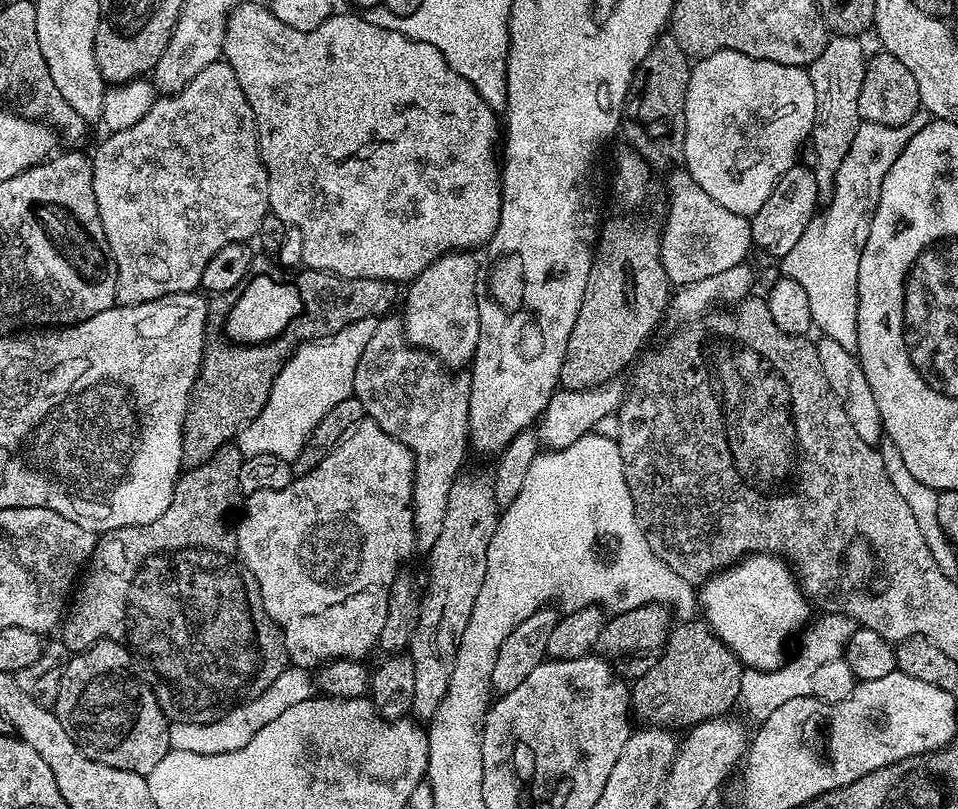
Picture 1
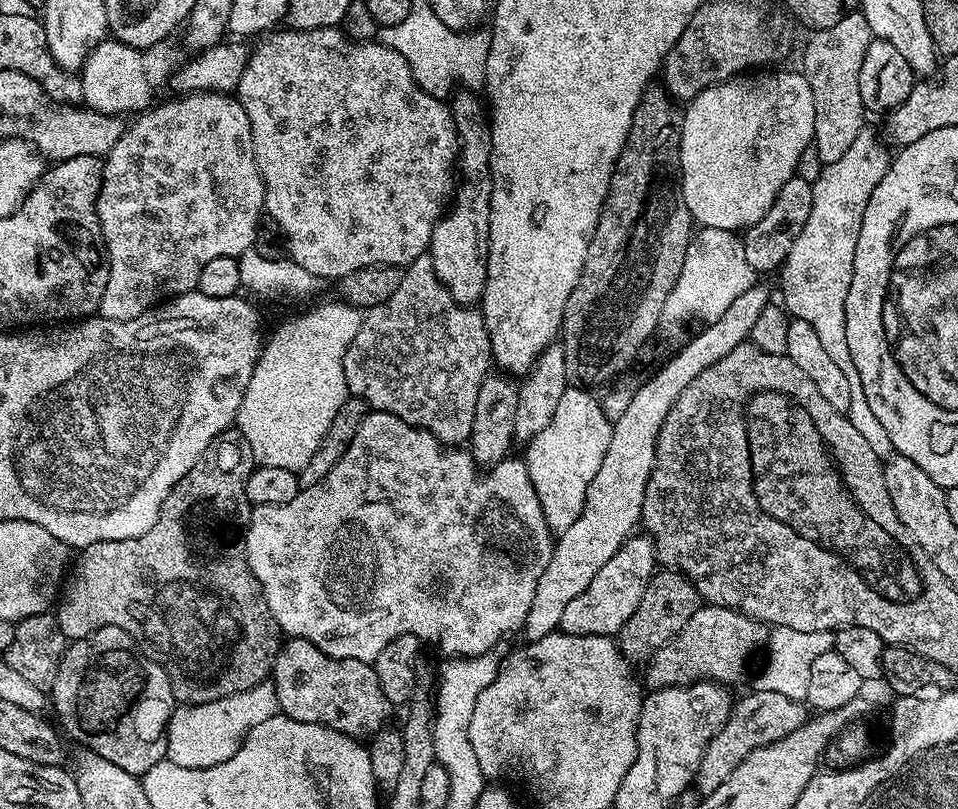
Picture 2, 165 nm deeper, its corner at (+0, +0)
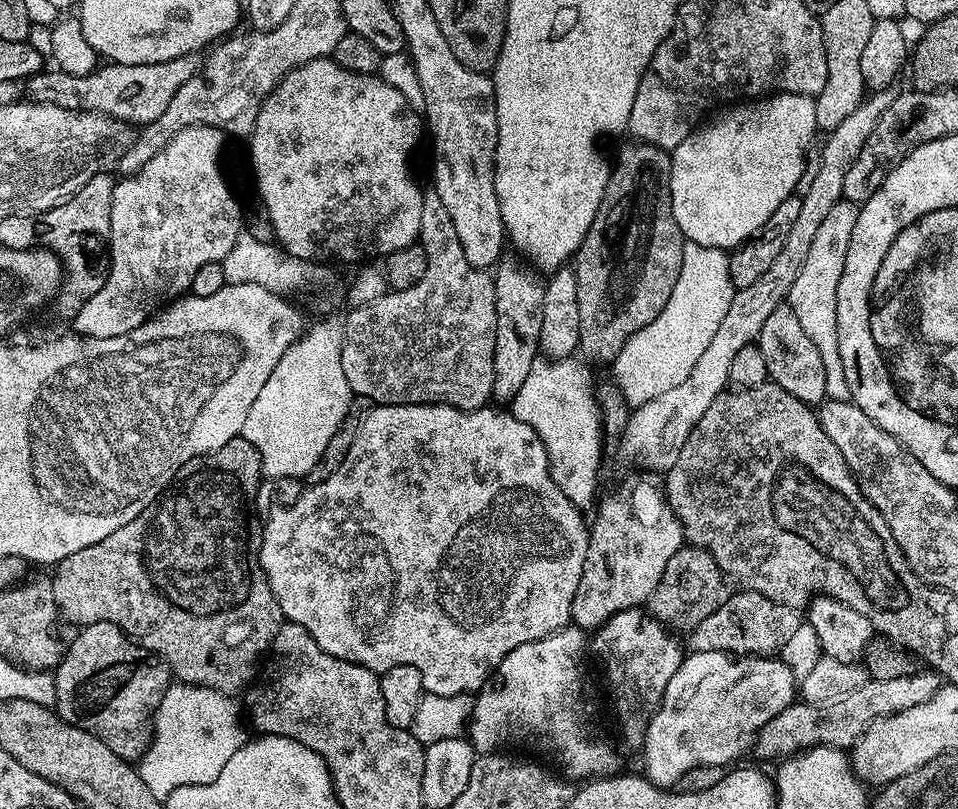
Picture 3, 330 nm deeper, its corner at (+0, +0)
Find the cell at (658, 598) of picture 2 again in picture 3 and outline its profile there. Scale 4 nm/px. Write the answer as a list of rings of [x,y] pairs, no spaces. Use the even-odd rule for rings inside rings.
[[[685,546],[670,558],[670,562],[666,562],[666,570],[662,570],[662,578],[646,608],[665,628],[688,634],[698,626],[698,622],[702,622],[702,618],[710,618],[710,614],[714,614],[729,595],[729,581],[711,554],[701,548]]]

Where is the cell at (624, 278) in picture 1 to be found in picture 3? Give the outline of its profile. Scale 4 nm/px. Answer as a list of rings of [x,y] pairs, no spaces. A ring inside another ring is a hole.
[[[628,142],[614,156],[598,214],[594,214],[594,222],[574,257],[574,271],[578,278],[578,352],[585,361],[597,360],[604,366],[611,365],[629,338],[651,322],[658,309],[668,301],[668,293],[682,270],[686,243],[682,230],[678,230],[678,222],[674,222],[671,173],[671,155],[653,144]]]

